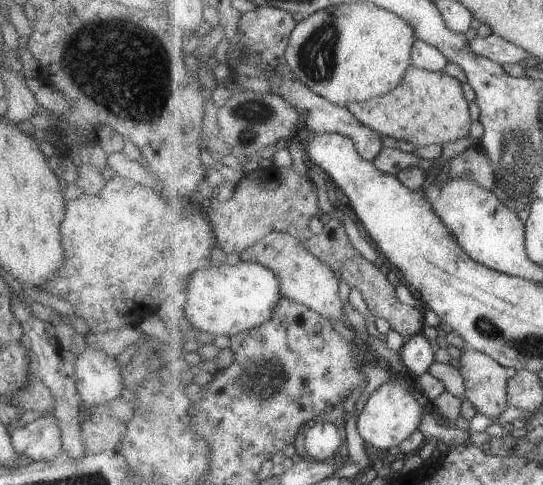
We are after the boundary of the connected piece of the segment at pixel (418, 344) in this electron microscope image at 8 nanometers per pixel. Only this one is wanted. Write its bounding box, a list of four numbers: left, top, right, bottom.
[399,333,436,377]

